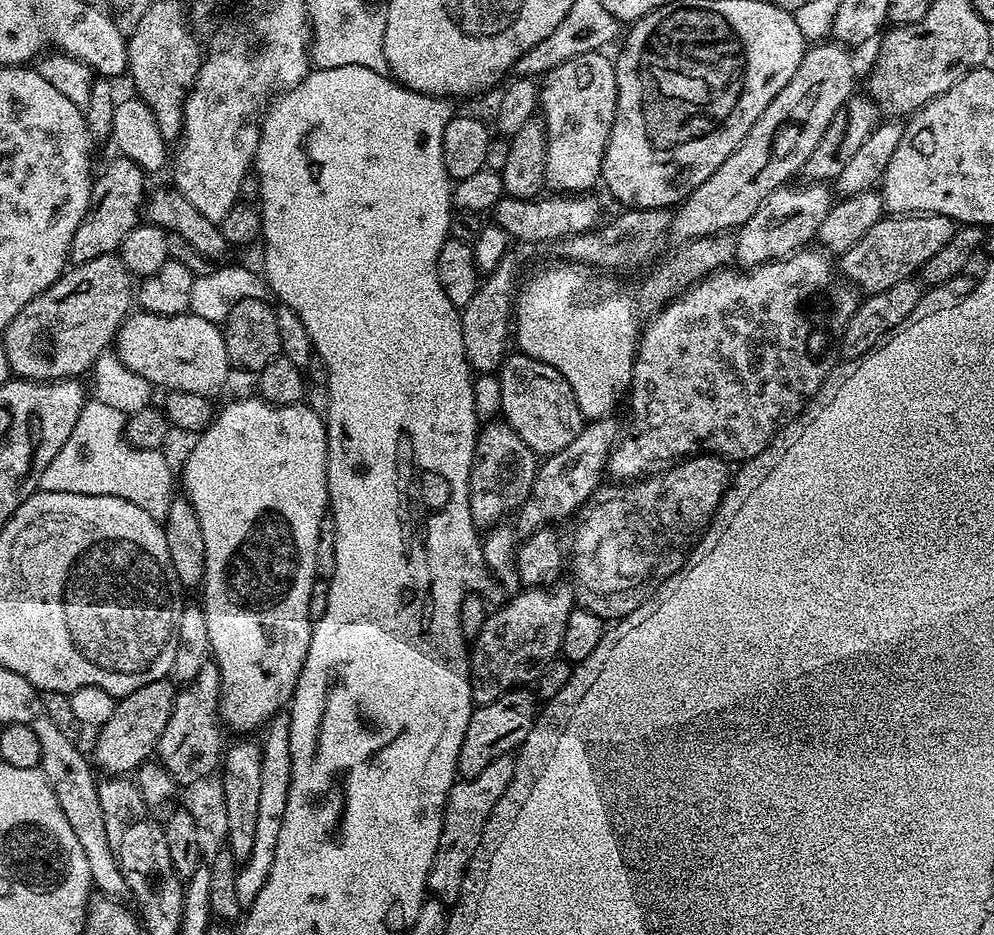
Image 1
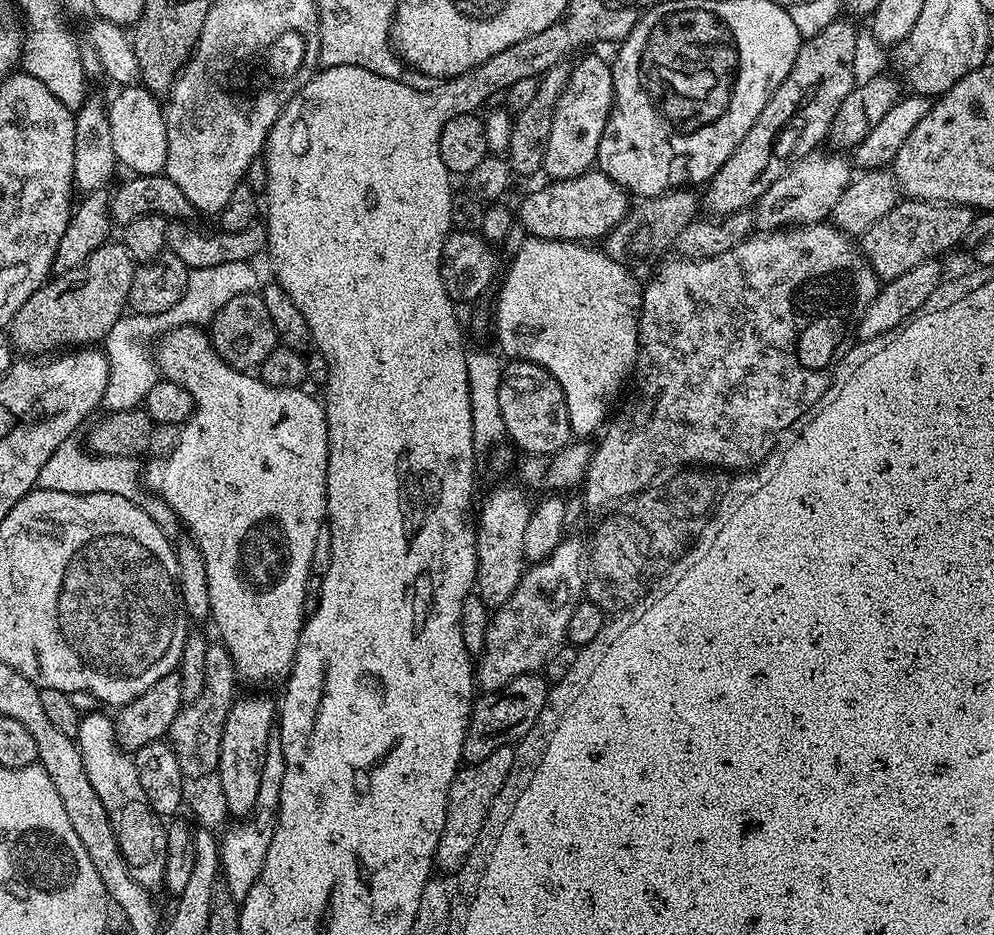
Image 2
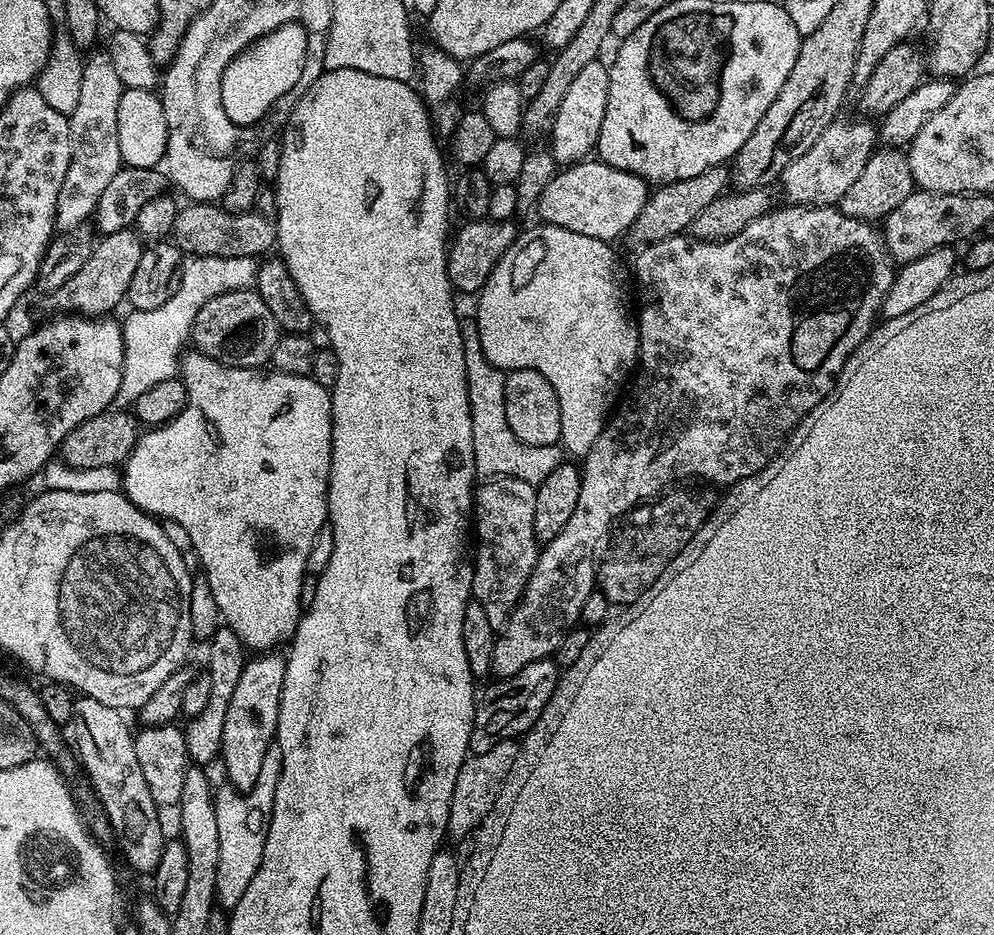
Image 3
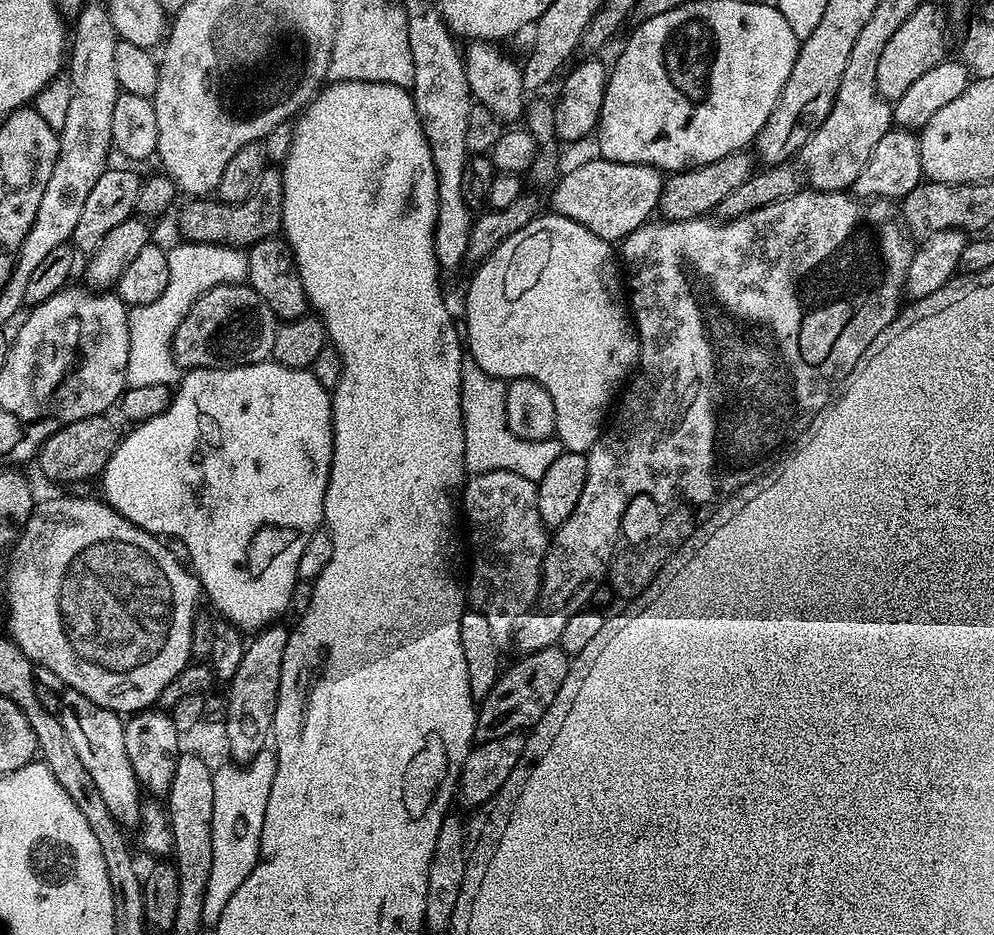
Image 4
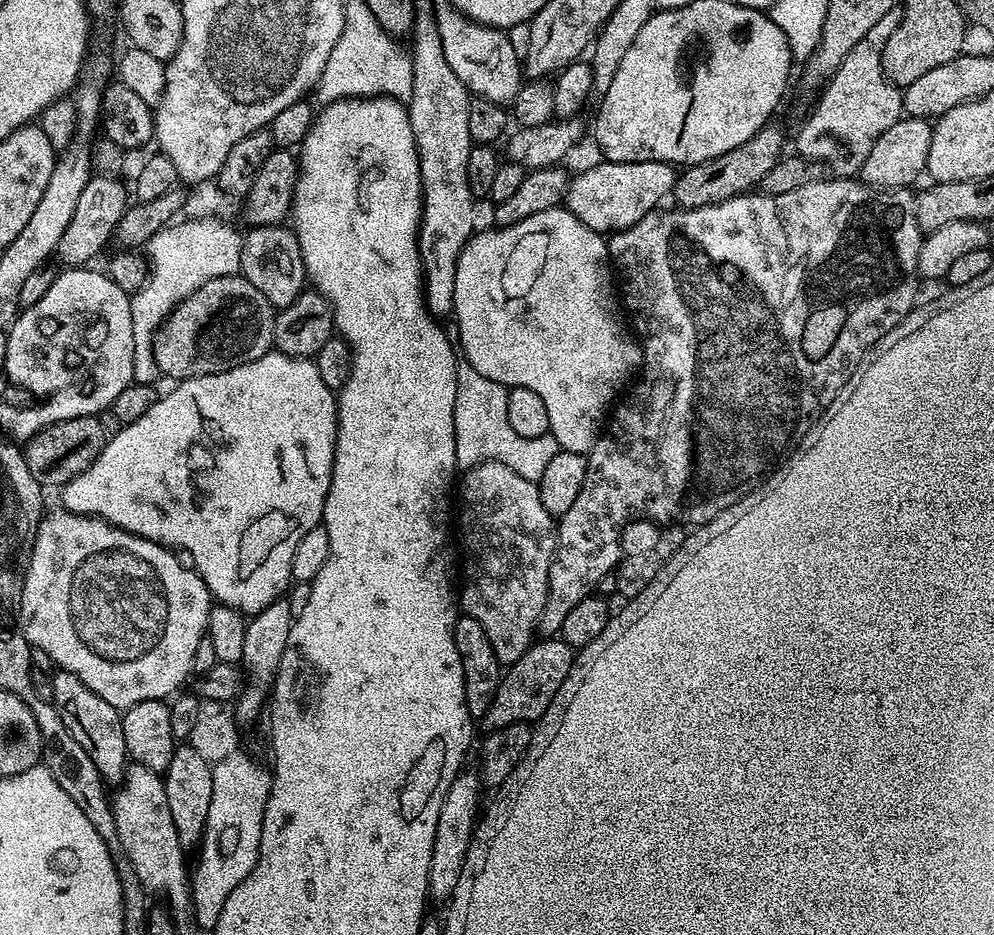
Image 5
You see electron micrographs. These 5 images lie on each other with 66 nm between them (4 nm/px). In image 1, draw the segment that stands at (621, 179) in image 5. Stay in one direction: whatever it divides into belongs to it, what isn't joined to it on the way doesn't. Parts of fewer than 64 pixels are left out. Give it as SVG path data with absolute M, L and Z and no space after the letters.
M552 194L549 200L537 198L520 200L517 196L504 196L491 208L491 219L513 240L524 244L547 245L558 238L582 234L596 227L600 216L600 204L592 194Z

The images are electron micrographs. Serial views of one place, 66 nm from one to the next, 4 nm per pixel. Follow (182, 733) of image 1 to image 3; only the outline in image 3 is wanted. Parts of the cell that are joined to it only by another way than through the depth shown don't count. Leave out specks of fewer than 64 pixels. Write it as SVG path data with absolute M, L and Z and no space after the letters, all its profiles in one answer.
M221 626L215 632L212 639L207 641L206 648L208 648L206 679L210 684L210 700L206 702L206 708L200 714L187 721L188 724L184 728L184 742L188 747L189 757L200 766L208 765L219 757L226 706L230 706L234 686L238 686L238 678L246 663L246 649L243 642L234 634L234 630L230 630L227 626Z

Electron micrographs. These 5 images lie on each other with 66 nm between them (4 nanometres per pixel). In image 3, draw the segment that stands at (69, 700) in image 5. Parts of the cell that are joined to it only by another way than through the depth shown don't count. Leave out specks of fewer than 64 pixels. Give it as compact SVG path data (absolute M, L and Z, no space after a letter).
M80 696L72 701L70 731L76 735L76 752L100 799L97 800L99 807L104 809L115 839L120 839L125 862L136 872L151 874L158 866L158 858L162 858L166 835L160 825L161 809L156 807L154 798L150 798L146 777L134 754L133 729L128 729L124 716L119 708L111 708L89 696Z

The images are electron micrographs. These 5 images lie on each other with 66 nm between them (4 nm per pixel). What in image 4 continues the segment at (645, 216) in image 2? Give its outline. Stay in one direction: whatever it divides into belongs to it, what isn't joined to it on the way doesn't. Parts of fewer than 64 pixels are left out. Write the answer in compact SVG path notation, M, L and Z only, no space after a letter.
M748 150L731 152L726 158L718 158L714 162L704 164L701 168L688 168L685 172L673 172L665 179L664 189L660 195L658 212L664 220L699 220L715 213L718 202L726 198L742 182L751 178L754 165L753 153Z

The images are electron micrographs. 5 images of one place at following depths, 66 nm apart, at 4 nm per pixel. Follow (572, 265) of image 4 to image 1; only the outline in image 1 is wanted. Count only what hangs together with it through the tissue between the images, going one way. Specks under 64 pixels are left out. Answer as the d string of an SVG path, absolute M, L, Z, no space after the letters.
M567 262L553 263L553 268L544 268L541 272L536 272L528 281L519 285L518 291L514 296L514 344L516 344L523 355L546 362L550 366L554 366L554 370L558 370L562 374L562 378L566 378L566 382L570 382L570 386L574 390L574 398L580 407L580 414L585 421L603 420L609 415L608 412L616 404L616 399L620 395L629 391L632 383L632 363L636 361L636 345L638 343L638 324L636 328L637 317L634 315L634 300L631 295L627 296L618 285L612 280L603 280L603 275L597 274L593 269L588 268L585 264L570 264Z

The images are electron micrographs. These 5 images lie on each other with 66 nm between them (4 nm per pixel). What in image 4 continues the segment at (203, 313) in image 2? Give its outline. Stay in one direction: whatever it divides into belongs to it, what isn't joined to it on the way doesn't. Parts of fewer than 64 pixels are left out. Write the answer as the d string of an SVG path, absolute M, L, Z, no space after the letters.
M205 240L180 242L177 248L169 247L168 281L162 294L149 304L129 307L130 354L126 362L127 387L169 386L181 379L182 369L172 356L172 339L182 326L182 318L198 302L202 294L214 286L242 284L248 278L248 254L243 248L231 248L229 244L208 244Z

